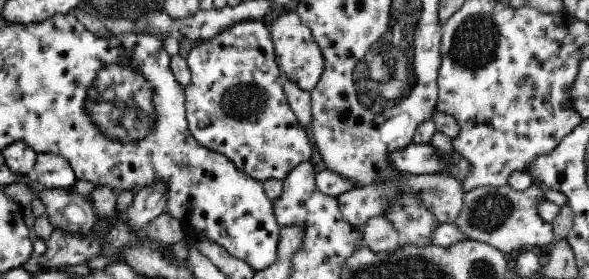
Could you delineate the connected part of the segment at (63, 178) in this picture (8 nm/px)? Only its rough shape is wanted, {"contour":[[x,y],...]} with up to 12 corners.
{"contour":[[38,154],[32,178],[45,189],[77,182],[67,159]]}

